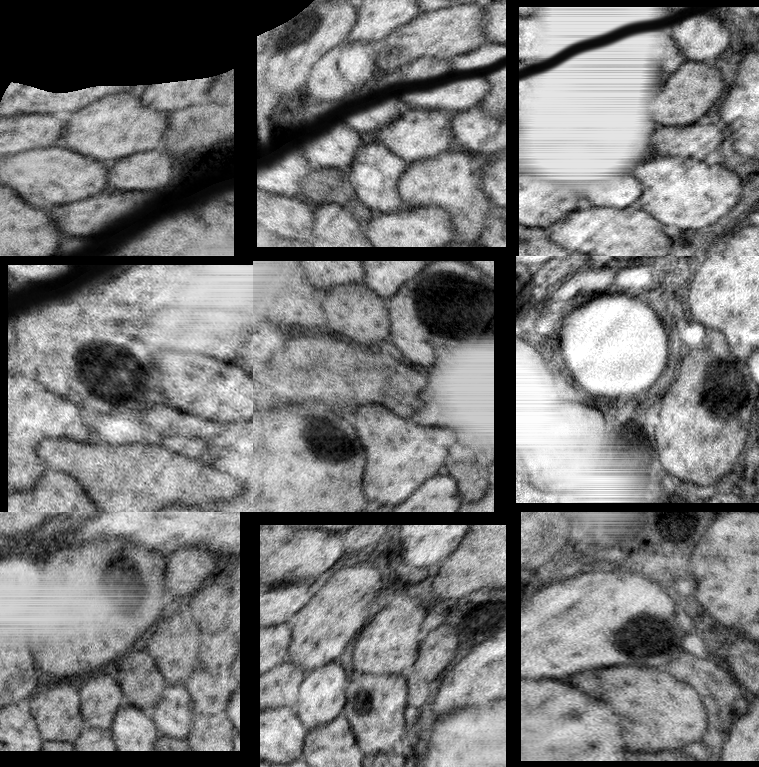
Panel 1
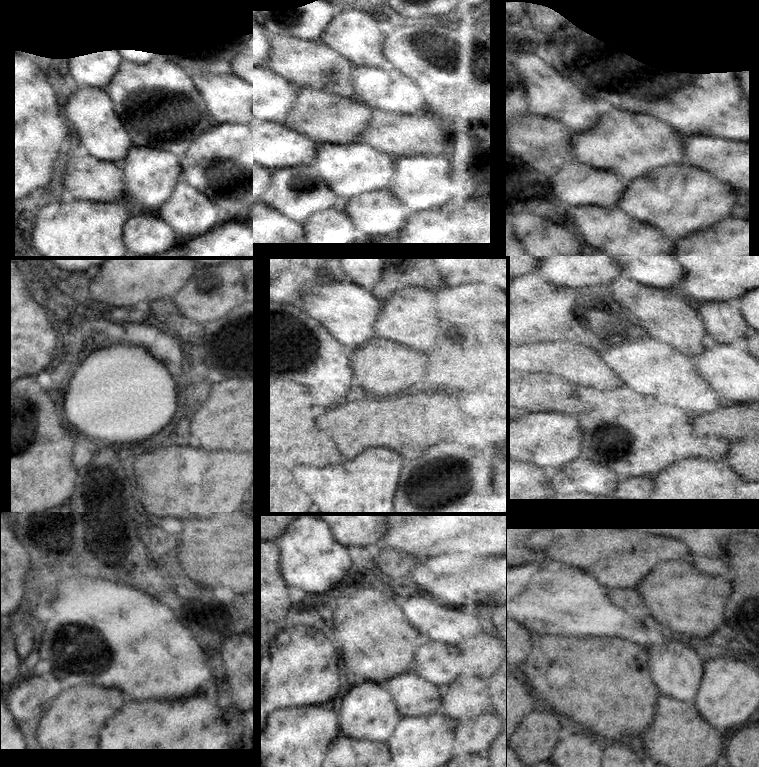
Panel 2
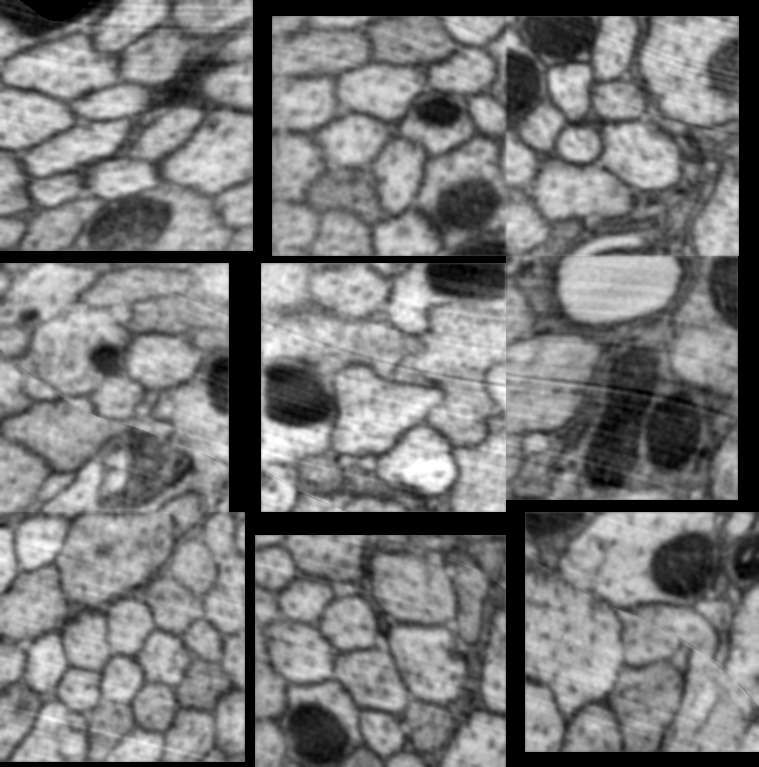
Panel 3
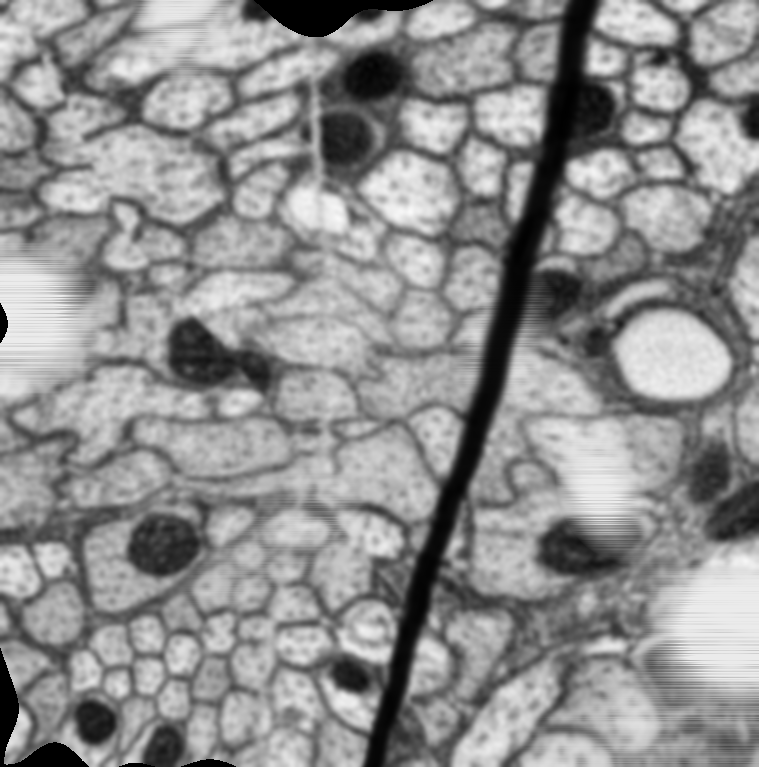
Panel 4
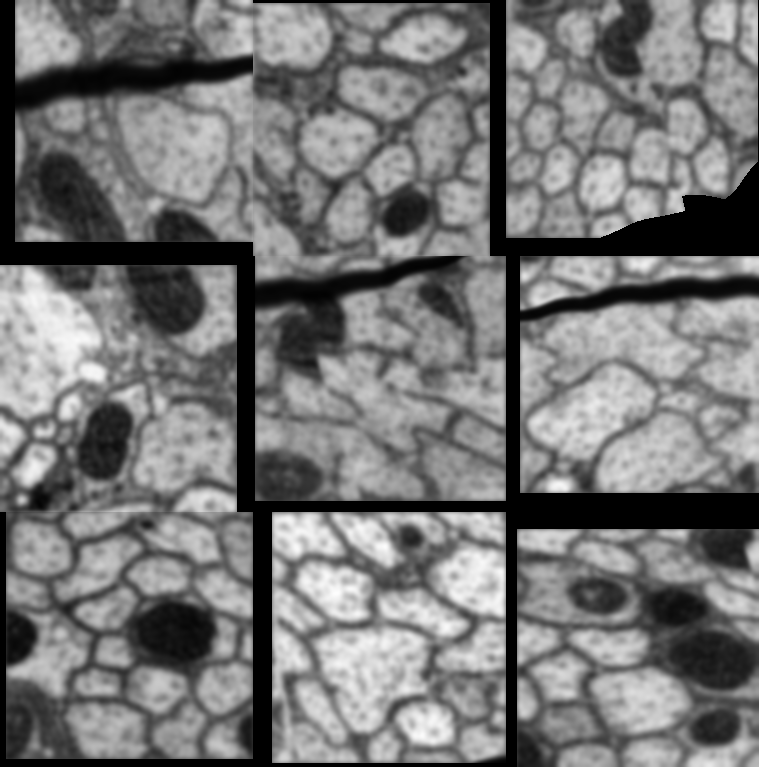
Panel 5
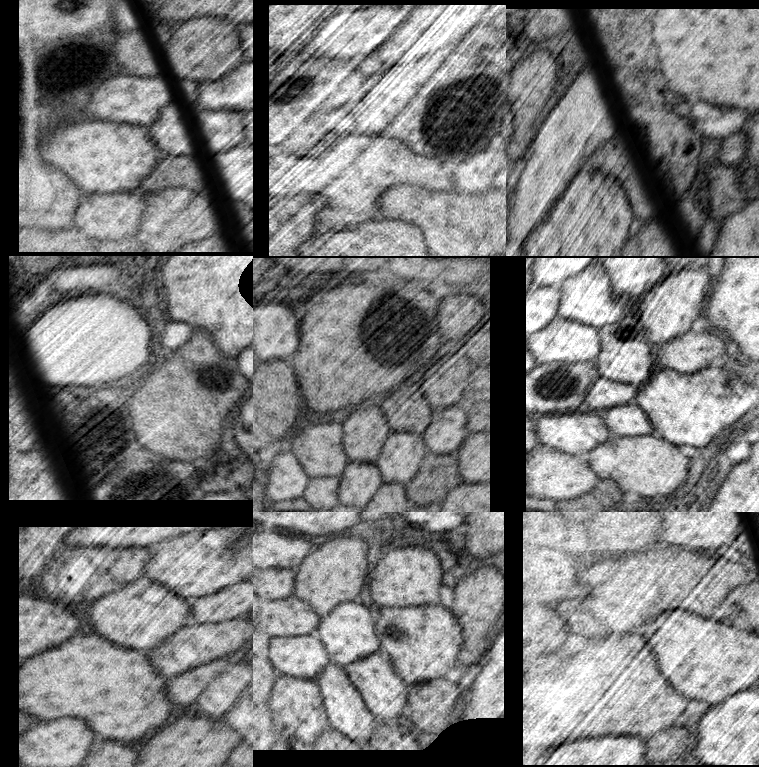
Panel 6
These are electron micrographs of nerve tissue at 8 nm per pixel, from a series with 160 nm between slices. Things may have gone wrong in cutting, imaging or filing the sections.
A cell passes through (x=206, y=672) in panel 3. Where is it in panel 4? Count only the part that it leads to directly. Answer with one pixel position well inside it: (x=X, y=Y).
(x=210, y=681)

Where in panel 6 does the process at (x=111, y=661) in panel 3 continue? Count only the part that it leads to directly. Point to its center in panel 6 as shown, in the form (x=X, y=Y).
(x=358, y=483)

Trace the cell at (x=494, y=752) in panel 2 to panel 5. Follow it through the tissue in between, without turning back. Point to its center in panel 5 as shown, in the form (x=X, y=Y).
(x=562, y=168)

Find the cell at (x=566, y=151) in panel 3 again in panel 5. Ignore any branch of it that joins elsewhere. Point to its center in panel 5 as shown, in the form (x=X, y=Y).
(x=92, y=682)

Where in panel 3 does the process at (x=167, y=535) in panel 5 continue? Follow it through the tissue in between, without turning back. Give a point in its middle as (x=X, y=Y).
(x=472, y=21)

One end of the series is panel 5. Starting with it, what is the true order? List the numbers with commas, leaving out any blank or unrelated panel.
5, 4, 6, 1, 2, 3

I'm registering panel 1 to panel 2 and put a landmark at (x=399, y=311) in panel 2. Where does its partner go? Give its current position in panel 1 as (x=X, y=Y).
(x=333, y=233)

